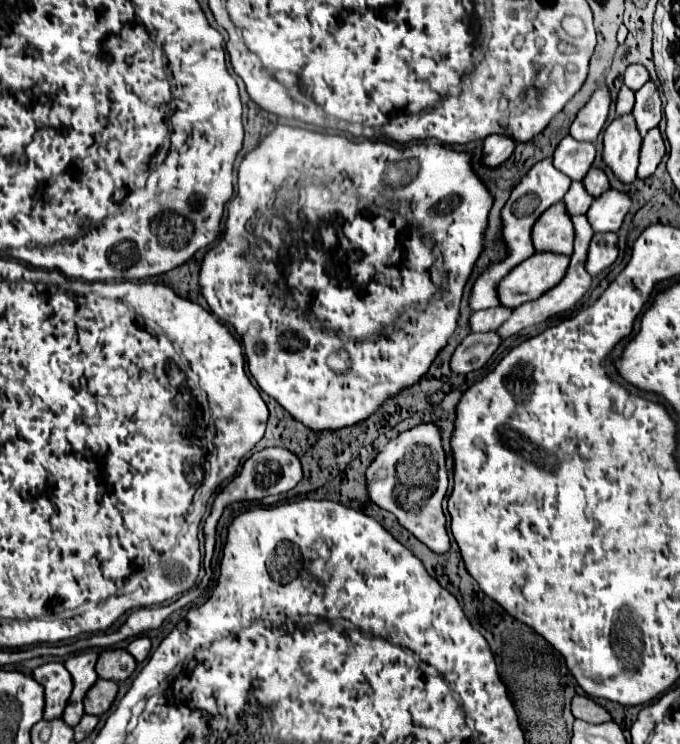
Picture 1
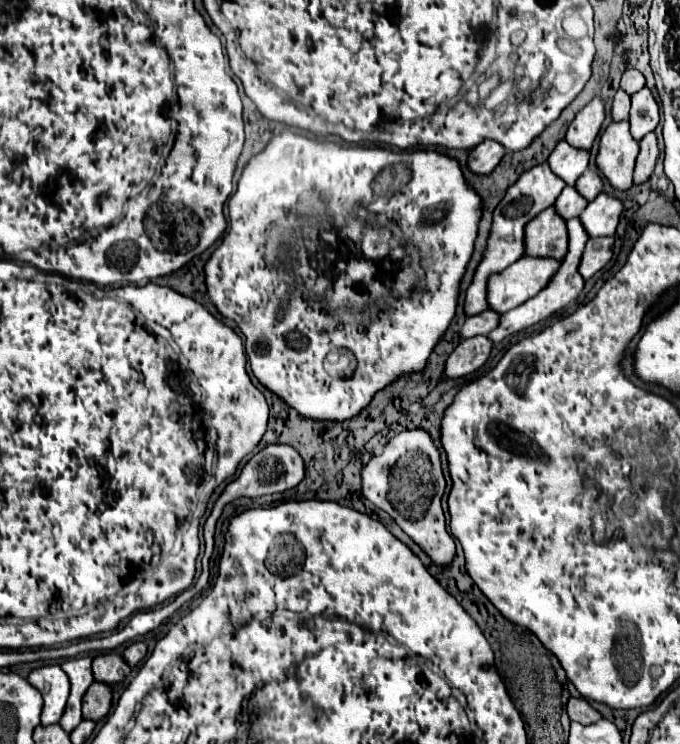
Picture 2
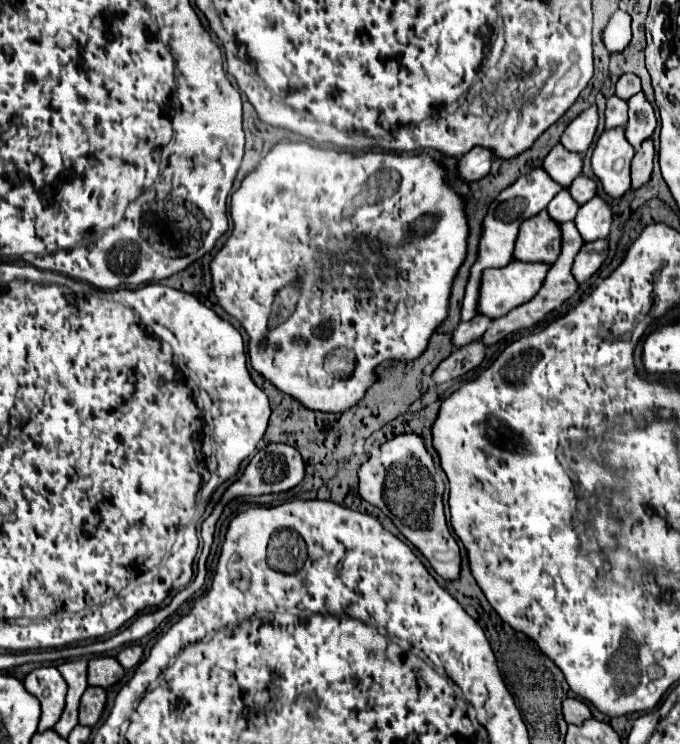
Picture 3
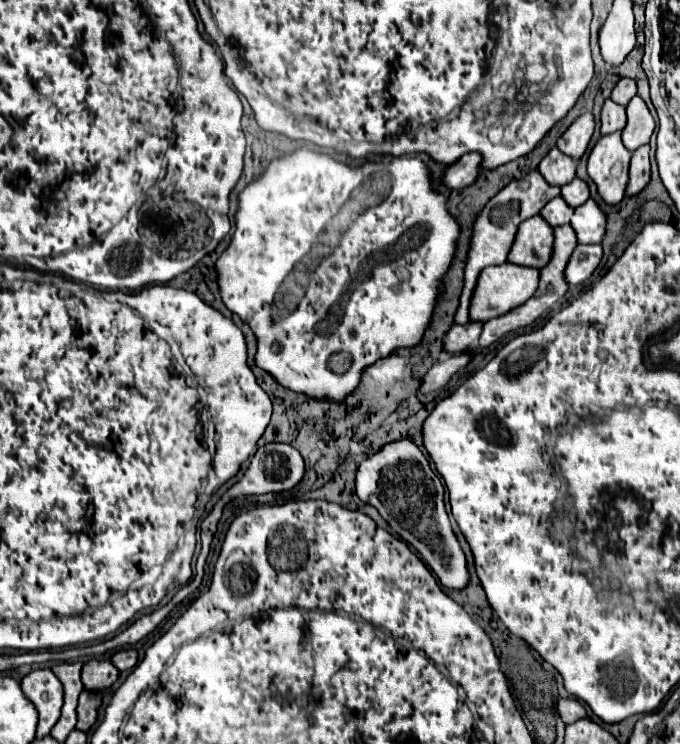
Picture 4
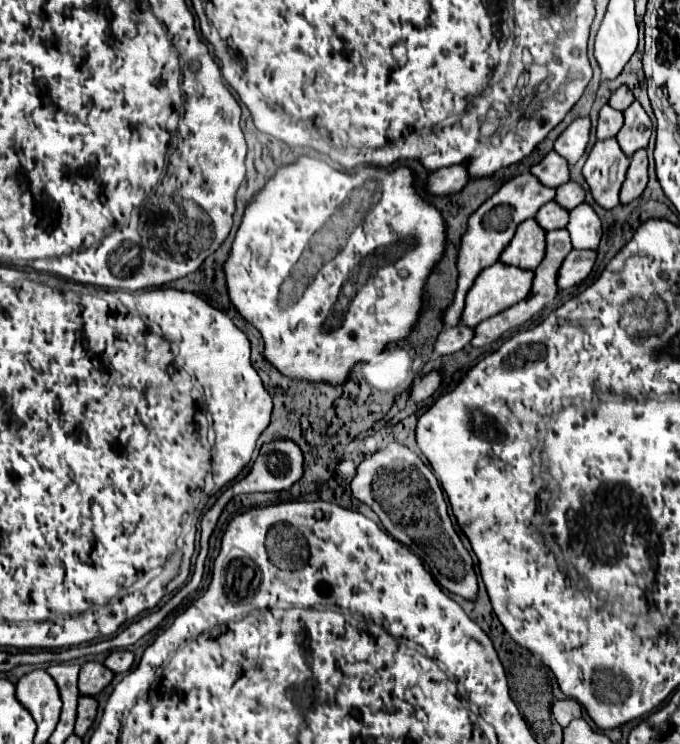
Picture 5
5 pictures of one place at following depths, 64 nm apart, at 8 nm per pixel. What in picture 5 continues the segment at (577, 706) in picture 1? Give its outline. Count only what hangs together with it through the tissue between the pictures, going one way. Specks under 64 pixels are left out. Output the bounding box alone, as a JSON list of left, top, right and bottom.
[552,698,582,726]

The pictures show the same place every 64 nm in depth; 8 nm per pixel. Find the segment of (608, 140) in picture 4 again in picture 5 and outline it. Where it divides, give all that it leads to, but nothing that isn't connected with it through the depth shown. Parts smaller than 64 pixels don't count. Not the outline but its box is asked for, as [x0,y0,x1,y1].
[584,138,630,208]

